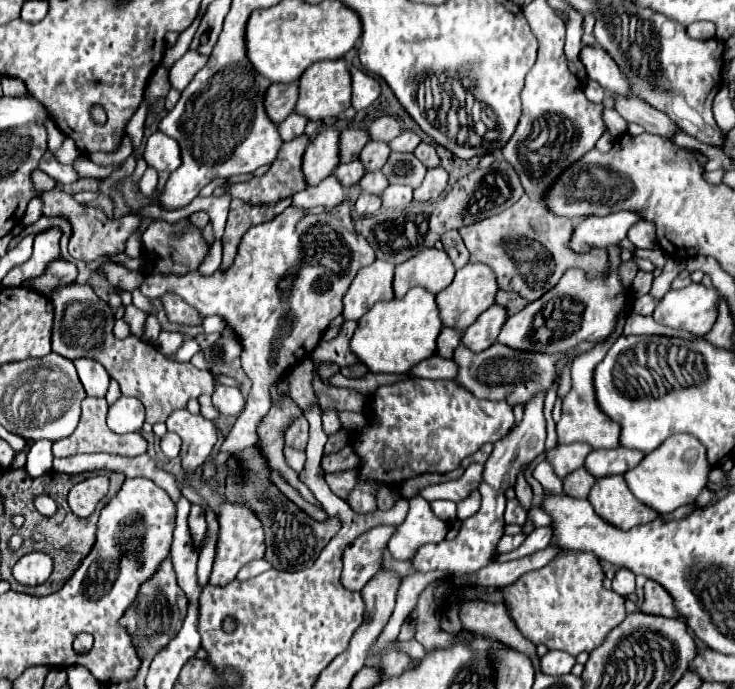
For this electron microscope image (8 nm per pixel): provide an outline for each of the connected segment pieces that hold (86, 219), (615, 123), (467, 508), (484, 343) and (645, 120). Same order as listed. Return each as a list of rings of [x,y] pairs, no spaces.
[[[50,191],[50,193],[42,193],[42,199],[44,199],[42,213],[60,213],[60,215],[66,215],[70,219],[74,233],[72,233],[68,251],[70,251],[70,255],[74,259],[82,259],[82,261],[94,261],[94,259],[98,259],[102,255],[118,255],[118,253],[124,253],[126,241],[134,235],[134,231],[138,231],[138,227],[142,223],[142,219],[136,217],[136,215],[124,215],[120,219],[110,221],[102,213],[102,209],[98,209],[98,207],[82,207],[68,193]]]
[[[604,109],[604,119],[606,119],[606,127],[608,127],[608,131],[614,135],[614,137],[618,137],[618,135],[622,135],[624,131],[626,131],[626,127],[628,127],[628,123],[616,113],[616,111],[612,111],[612,109]]]
[[[474,491],[464,501],[458,503],[458,519],[466,519],[466,517],[474,515],[478,511],[478,505],[480,505],[480,493]]]
[[[492,305],[464,331],[462,343],[474,353],[488,349],[496,341],[506,317],[508,313],[500,305]]]
[[[614,95],[614,99],[616,99],[616,111],[628,123],[642,125],[648,133],[656,133],[664,139],[672,139],[680,131],[680,127],[674,121],[670,121],[670,117],[666,117],[666,113],[650,107],[640,97],[618,97],[618,95]]]

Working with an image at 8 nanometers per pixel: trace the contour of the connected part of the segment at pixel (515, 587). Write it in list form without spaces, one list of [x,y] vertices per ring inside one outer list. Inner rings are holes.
[[[564,551],[562,557],[554,559],[550,565],[534,573],[526,573],[516,583],[502,587],[502,593],[510,609],[510,617],[514,619],[516,627],[526,639],[530,639],[536,645],[544,643],[548,649],[566,651],[576,657],[580,651],[592,651],[594,647],[598,647],[602,637],[606,637],[606,633],[614,629],[614,625],[620,625],[626,617],[624,597],[618,597],[618,593],[604,589],[602,581],[604,581],[604,571],[594,553]]]

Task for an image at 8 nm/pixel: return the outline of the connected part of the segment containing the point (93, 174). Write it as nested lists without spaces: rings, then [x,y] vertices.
[[[81,155],[75,160],[73,164],[74,170],[80,178],[95,178],[102,179],[108,177],[114,170],[121,165],[100,166],[91,162],[88,158]]]

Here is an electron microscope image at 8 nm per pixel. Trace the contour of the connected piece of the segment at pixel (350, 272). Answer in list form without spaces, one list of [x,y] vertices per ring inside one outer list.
[[[342,201],[332,209],[326,207],[298,209],[290,205],[278,217],[250,227],[244,233],[238,245],[236,259],[228,271],[216,271],[210,277],[202,277],[198,273],[144,275],[140,291],[146,297],[162,297],[166,293],[174,293],[182,297],[188,305],[192,305],[202,317],[220,315],[238,333],[238,339],[242,341],[244,349],[240,359],[246,375],[252,381],[252,389],[244,411],[240,413],[230,435],[222,443],[222,451],[240,453],[246,447],[254,445],[254,429],[270,409],[270,401],[266,401],[266,397],[270,395],[270,387],[278,379],[278,373],[286,373],[286,369],[292,369],[294,365],[310,357],[310,351],[314,351],[330,321],[342,313],[342,297],[350,281],[354,279],[354,273],[370,265],[374,259],[376,257],[368,241],[364,241],[354,229],[348,201]]]

